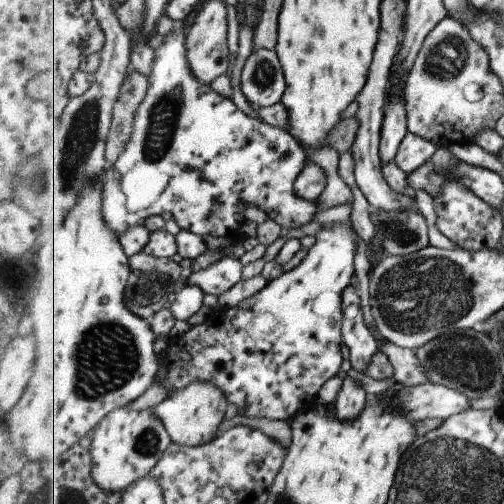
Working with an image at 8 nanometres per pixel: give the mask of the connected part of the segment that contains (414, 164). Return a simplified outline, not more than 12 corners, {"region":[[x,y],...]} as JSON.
{"region":[[415,133],[405,136],[396,156],[405,174],[428,163],[439,147]]}

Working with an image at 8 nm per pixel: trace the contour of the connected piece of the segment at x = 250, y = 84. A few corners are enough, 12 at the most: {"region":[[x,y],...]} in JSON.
{"region":[[276,49],[253,50],[240,86],[249,103],[282,101],[287,84]]}

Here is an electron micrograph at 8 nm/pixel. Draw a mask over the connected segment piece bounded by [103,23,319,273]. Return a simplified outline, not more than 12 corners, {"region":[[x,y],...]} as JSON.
{"region":[[187,31],[156,49],[134,135],[103,175],[121,237],[170,212],[211,268],[244,205],[285,232],[317,203],[287,130],[191,72]]}

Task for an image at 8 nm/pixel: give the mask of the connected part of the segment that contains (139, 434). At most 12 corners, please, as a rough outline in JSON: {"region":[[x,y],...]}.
{"region":[[125,405],[88,443],[92,479],[127,492],[174,442],[152,410]]}

